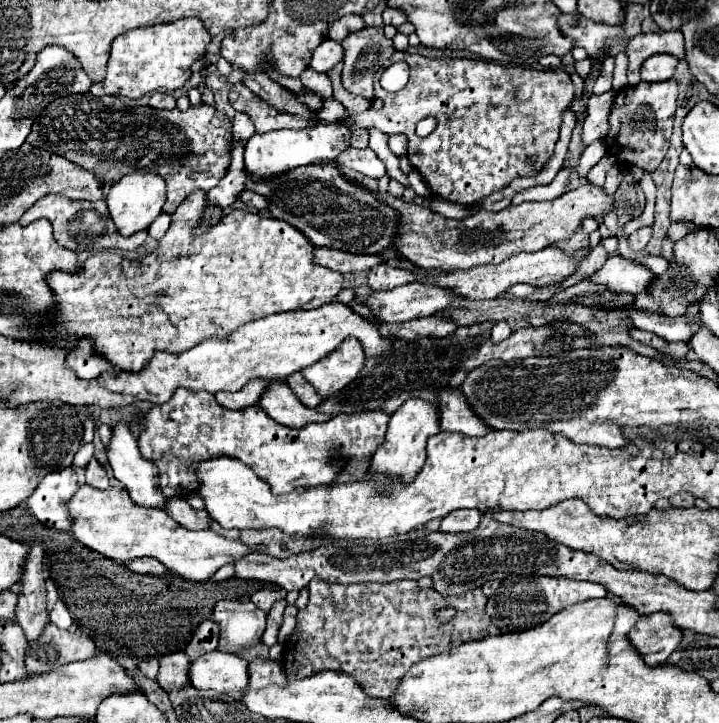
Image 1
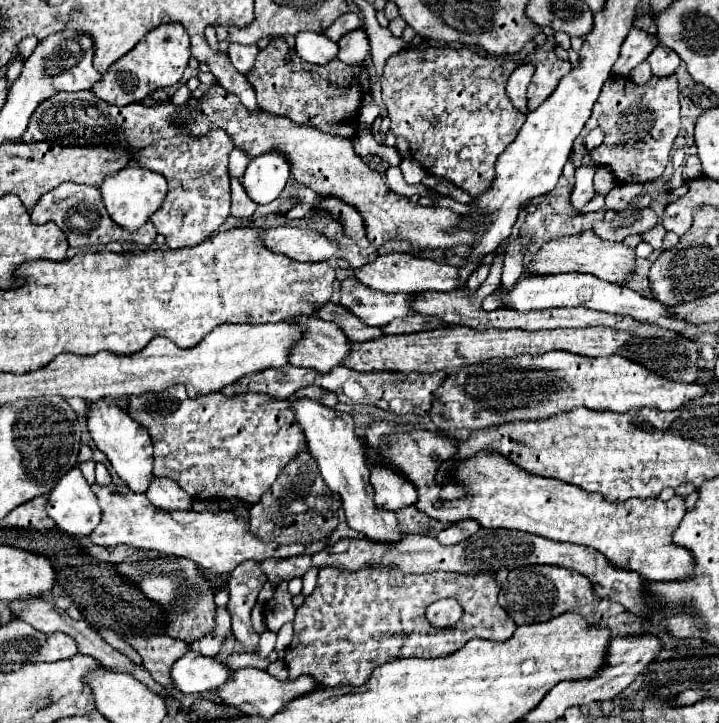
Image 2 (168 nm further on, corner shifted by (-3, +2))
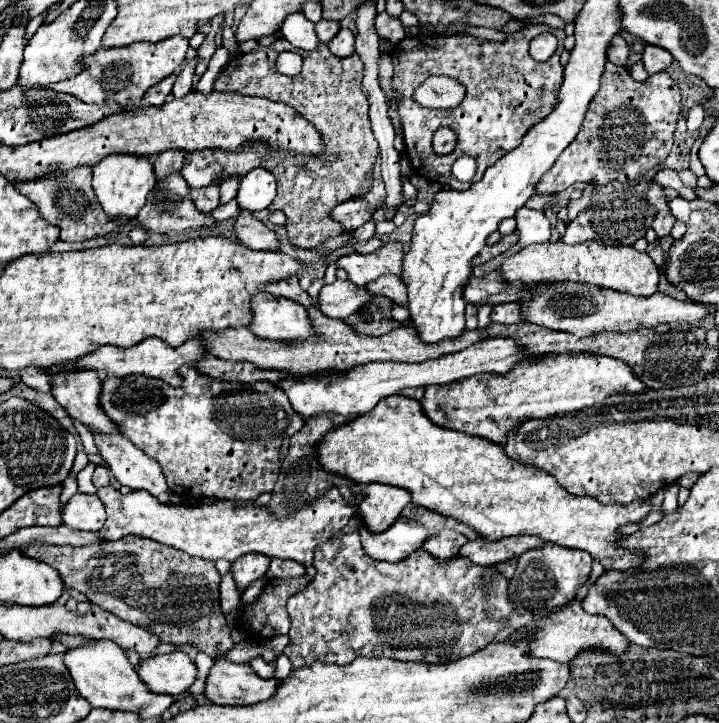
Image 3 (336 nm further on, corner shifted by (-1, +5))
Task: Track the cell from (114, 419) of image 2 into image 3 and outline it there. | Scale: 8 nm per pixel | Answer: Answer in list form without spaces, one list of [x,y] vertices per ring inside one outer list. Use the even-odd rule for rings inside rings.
[[[79,372],[71,376],[55,376],[51,380],[55,400],[69,412],[69,416],[101,436],[121,434],[119,426],[105,414],[99,404],[101,382],[95,372]]]

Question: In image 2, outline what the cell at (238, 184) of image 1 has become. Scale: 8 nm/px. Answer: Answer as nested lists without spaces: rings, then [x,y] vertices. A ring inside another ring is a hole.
[[[233,179],[231,183],[231,195],[233,195],[233,205],[231,205],[231,215],[233,217],[253,217],[253,213],[257,211],[257,205],[251,203],[251,199],[247,199],[247,193],[243,191],[243,185],[239,179]]]

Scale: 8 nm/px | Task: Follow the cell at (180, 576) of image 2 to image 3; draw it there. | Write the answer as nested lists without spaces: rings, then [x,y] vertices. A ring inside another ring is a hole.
[[[127,536],[123,540],[102,542],[101,544],[89,544],[83,548],[47,546],[47,544],[35,542],[35,544],[29,544],[27,548],[23,548],[23,552],[29,558],[47,562],[53,568],[57,568],[61,572],[61,578],[67,588],[75,588],[81,594],[85,594],[93,604],[101,606],[103,610],[109,610],[115,616],[119,616],[131,624],[137,624],[145,630],[155,632],[163,642],[193,644],[209,656],[221,656],[233,646],[231,628],[225,624],[225,616],[219,608],[221,576],[213,562],[209,564],[201,558],[193,558],[171,546],[163,546],[159,542],[151,542],[151,540],[143,540],[143,538],[135,538],[135,536]]]

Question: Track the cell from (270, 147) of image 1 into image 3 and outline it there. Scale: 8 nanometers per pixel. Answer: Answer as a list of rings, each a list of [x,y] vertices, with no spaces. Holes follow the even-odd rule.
[[[255,168],[241,178],[237,202],[243,210],[257,212],[269,208],[275,198],[275,176],[265,168]]]

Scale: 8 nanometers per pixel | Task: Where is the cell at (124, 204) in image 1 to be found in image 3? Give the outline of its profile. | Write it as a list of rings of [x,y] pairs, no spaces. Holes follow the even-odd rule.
[[[113,154],[107,156],[99,162],[99,166],[93,168],[93,190],[95,196],[103,208],[103,212],[109,218],[125,216],[125,218],[135,218],[137,212],[145,206],[145,200],[149,192],[155,188],[157,180],[153,174],[153,166],[147,158],[143,156],[133,156],[133,154]]]

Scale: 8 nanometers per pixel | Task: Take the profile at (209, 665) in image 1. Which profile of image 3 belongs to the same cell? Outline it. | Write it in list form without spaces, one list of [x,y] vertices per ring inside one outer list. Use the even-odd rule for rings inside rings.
[[[181,650],[153,656],[151,660],[141,662],[137,672],[151,692],[171,696],[187,692],[197,680],[197,664]]]

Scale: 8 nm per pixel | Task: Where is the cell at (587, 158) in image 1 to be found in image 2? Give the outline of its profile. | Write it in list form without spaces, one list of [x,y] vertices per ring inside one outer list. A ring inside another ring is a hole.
[[[591,157],[583,159],[583,165],[575,171],[575,189],[571,193],[571,203],[575,209],[585,207],[593,199],[593,173],[595,165],[591,163]]]

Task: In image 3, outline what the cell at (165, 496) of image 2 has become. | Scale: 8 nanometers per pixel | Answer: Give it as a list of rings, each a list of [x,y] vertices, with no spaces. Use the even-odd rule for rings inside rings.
[[[97,436],[95,444],[113,476],[133,490],[147,490],[159,502],[169,502],[175,494],[167,486],[161,466],[143,454],[125,436]]]

